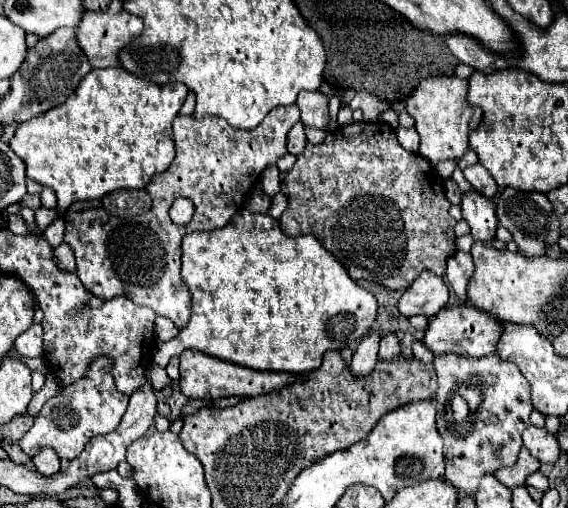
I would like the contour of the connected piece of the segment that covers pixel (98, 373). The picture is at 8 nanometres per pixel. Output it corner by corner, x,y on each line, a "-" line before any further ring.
99,357
91,363
85,379
63,387
59,395
55,395
43,405
33,427
23,435
19,445
29,457
33,457
43,447
51,447
57,451
59,459
71,461
83,451
91,437
99,433
105,435
117,429
125,409
127,397
115,387
113,377
109,375
109,361
105,361
105,357

